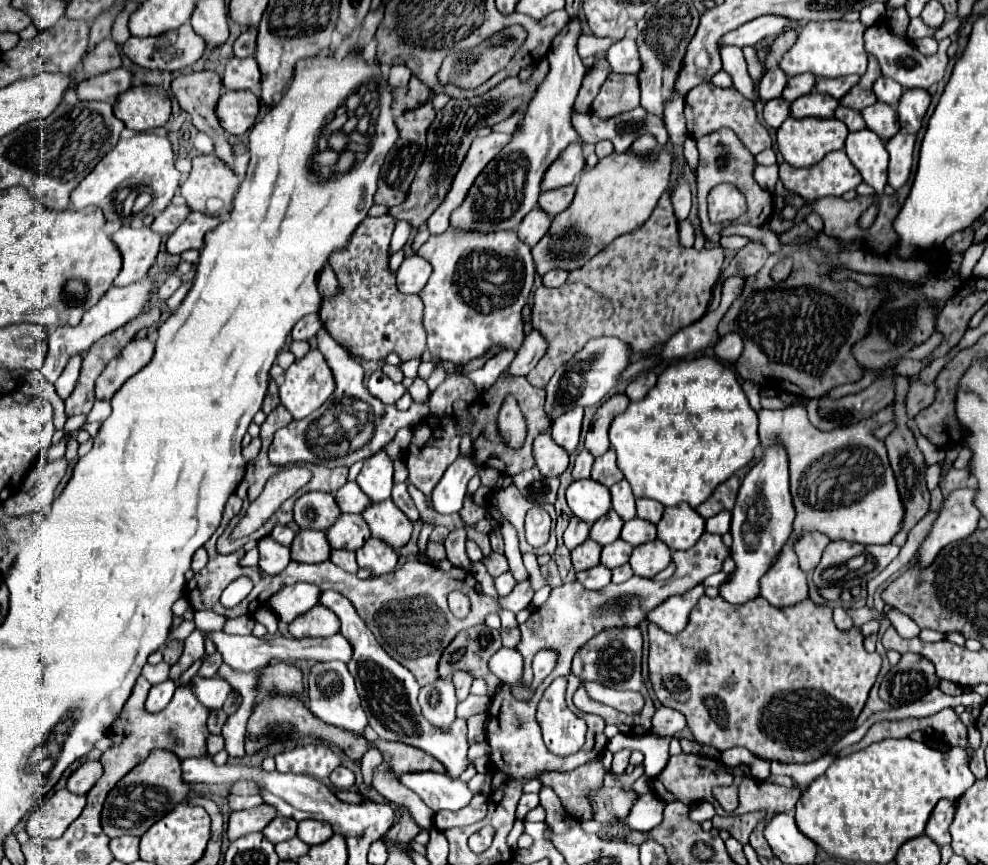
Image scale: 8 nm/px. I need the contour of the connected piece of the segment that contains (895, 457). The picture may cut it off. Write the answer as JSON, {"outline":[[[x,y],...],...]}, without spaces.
{"outline":[[[903,376],[895,378],[895,390],[897,390],[897,396],[895,396],[897,430],[887,436],[885,446],[887,446],[887,452],[889,452],[891,468],[893,468],[895,478],[897,478],[897,488],[899,488],[899,494],[901,494],[901,502],[903,502],[903,506],[905,506],[903,526],[901,526],[901,530],[893,536],[891,542],[897,544],[897,546],[903,546],[905,540],[907,540],[907,534],[911,532],[911,528],[929,512],[929,490],[927,490],[927,486],[925,486],[925,470],[927,470],[925,458],[923,458],[921,450],[917,448],[913,434],[911,434],[909,428],[907,428],[907,414],[905,414],[905,404],[903,404],[903,400],[905,400],[905,394],[907,394],[907,390],[909,390],[909,380],[903,378]]]}

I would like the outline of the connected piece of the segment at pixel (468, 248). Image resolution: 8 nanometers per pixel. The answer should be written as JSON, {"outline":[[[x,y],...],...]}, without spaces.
{"outline":[[[449,228],[439,236],[429,236],[429,240],[419,248],[417,254],[429,260],[429,264],[433,266],[433,274],[427,286],[419,292],[419,296],[425,304],[423,326],[427,332],[427,348],[435,358],[453,360],[463,366],[469,360],[481,358],[493,346],[501,346],[503,350],[519,350],[523,342],[521,308],[529,300],[529,292],[533,288],[535,278],[535,266],[529,246],[523,244],[515,232],[459,234]]]}

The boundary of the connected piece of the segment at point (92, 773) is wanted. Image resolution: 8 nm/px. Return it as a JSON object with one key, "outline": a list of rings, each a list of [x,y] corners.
{"outline":[[[87,760],[73,770],[73,774],[67,780],[67,788],[75,794],[87,794],[95,786],[95,782],[101,778],[101,774],[103,774],[101,762]]]}

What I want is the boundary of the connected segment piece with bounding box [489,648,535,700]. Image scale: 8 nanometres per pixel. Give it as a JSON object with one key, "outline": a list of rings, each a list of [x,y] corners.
{"outline":[[[499,648],[491,660],[489,660],[489,670],[505,684],[513,688],[513,694],[519,700],[531,698],[535,686],[525,688],[521,682],[521,672],[523,672],[523,658],[515,648]]]}

